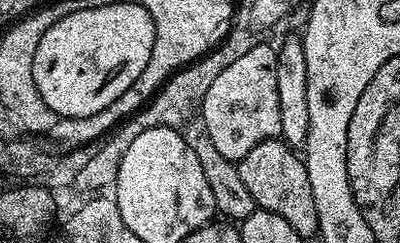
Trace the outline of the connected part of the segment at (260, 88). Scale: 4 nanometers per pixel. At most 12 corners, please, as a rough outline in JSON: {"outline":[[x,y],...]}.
{"outline":[[258,43],[207,87],[223,159],[280,138],[277,49]]}

